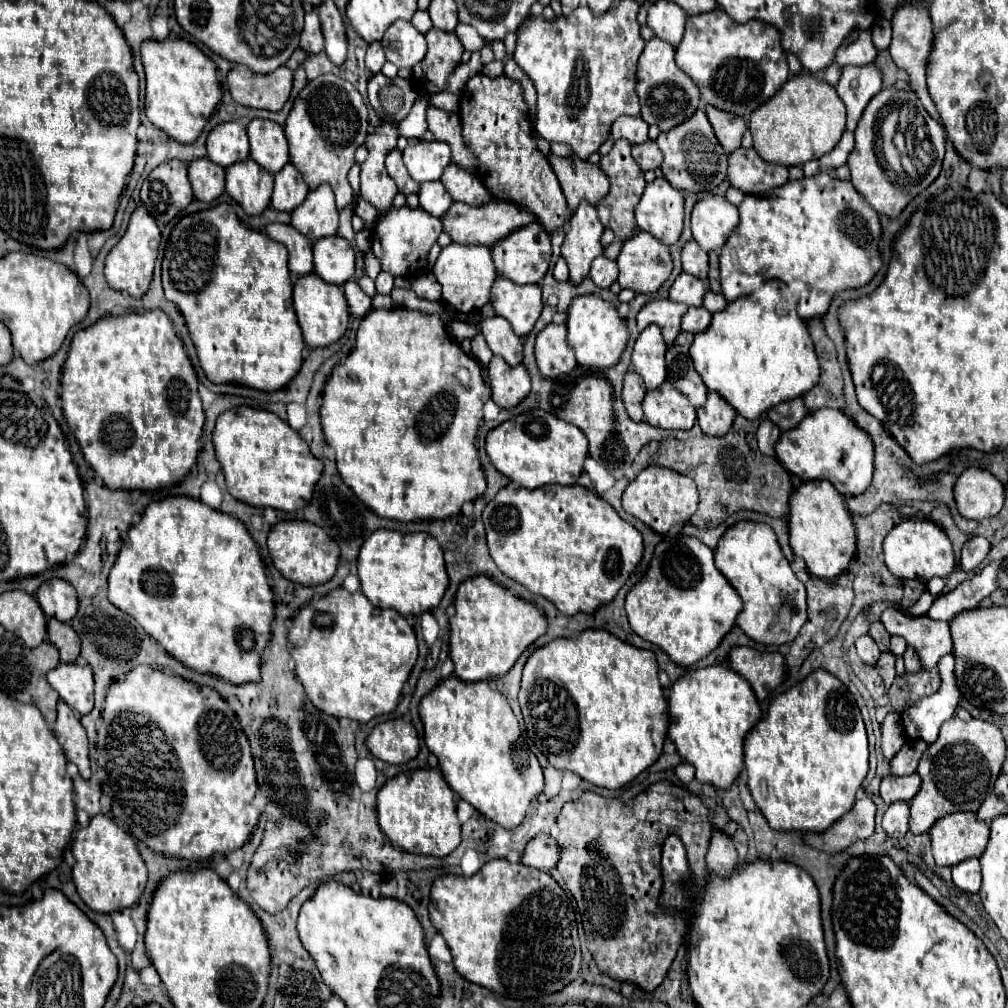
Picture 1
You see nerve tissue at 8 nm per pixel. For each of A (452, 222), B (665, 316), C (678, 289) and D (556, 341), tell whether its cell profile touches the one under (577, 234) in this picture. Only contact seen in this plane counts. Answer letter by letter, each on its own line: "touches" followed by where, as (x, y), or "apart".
A: apart
B: apart
C: apart
D: apart

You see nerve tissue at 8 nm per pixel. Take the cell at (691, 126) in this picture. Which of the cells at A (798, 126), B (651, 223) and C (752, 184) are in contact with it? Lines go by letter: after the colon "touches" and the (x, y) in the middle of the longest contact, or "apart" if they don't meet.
A: apart
B: touches (672, 186)
C: touches (727, 167)

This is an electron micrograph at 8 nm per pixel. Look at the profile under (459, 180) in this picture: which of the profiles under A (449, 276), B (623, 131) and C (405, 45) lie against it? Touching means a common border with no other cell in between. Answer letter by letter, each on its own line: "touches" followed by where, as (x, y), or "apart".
A: apart
B: apart
C: apart

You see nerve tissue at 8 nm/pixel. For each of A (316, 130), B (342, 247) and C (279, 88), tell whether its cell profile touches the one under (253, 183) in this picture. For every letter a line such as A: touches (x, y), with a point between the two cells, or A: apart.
A: apart
B: apart
C: apart

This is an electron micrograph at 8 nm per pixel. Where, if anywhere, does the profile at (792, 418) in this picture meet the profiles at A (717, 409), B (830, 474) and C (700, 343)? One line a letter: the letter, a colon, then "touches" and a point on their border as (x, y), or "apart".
A: apart
B: touches (797, 425)
C: touches (783, 402)

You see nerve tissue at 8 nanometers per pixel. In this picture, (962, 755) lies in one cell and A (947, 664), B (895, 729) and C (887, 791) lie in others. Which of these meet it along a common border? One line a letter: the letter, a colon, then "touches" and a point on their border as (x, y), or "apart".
A: touches (939, 730)
B: apart
C: touches (919, 787)

